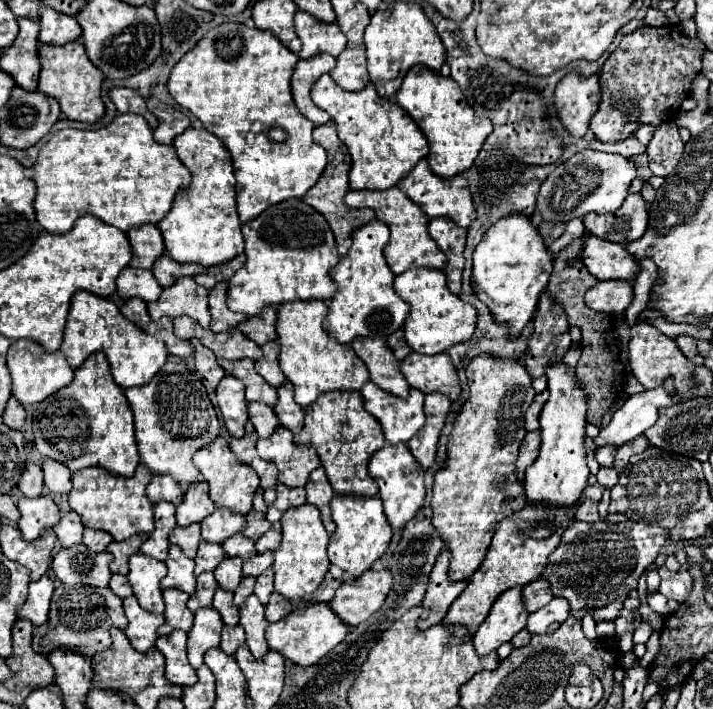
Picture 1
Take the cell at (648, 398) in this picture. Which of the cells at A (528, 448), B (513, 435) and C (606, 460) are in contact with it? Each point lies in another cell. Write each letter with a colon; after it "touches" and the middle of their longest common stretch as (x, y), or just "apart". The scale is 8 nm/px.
A: apart
B: apart
C: touches (605, 446)

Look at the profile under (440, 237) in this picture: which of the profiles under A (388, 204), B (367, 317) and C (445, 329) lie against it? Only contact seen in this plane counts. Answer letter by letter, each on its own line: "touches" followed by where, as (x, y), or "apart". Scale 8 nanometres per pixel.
A: touches (436, 244)
B: apart
C: touches (446, 284)

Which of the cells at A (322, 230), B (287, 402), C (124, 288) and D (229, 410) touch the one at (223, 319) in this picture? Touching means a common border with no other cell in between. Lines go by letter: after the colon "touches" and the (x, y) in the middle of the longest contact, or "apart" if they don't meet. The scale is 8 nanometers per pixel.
A: touches (228, 305)
B: apart
C: apart
D: apart

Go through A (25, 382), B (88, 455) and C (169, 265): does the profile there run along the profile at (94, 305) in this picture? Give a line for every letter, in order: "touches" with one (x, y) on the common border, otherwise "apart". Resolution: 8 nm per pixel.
A: touches (66, 359)
B: touches (108, 364)
C: apart

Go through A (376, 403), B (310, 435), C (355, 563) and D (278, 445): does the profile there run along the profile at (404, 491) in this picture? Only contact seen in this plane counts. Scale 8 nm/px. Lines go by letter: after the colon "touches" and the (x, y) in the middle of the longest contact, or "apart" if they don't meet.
A: touches (396, 443)
B: touches (367, 467)
C: touches (384, 513)
D: apart

